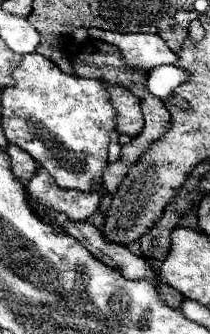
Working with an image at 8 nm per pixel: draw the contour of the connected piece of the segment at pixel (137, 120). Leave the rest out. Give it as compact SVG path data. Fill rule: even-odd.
M103 82L105 90L109 90L109 100L117 108L117 132L125 136L137 136L143 130L143 114L137 98L125 90L125 86L113 86Z

